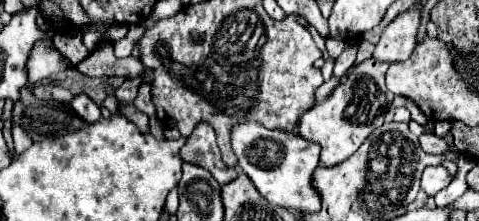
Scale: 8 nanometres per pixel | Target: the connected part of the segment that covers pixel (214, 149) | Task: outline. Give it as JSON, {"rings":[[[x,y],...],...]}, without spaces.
{"rings":[[[199,123],[193,129],[187,143],[181,147],[181,159],[209,169],[221,185],[237,177],[237,169],[235,167],[231,169],[223,163],[217,141],[215,141],[215,131],[207,123]]]}

